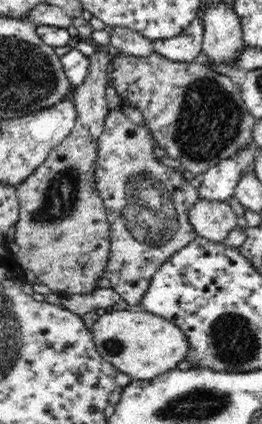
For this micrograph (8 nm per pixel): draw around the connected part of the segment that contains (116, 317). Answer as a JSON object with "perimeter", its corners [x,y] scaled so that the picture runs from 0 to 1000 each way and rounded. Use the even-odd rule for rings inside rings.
{"perimeter":[[[542,729],[385,736],[347,771],[347,790],[374,833],[508,896],[580,894],[615,880],[664,873],[706,844],[714,814],[698,781],[637,752]]]}

